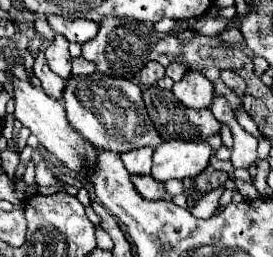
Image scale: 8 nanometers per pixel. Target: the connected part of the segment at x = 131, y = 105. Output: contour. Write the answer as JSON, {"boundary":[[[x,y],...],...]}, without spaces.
{"boundary":[[[99,72],[91,76],[71,76],[67,78],[61,100],[71,126],[97,148],[123,152],[139,146],[155,148],[157,144],[163,142],[159,140],[159,134],[151,118],[147,118],[147,110],[141,98],[141,88],[135,82],[129,82],[125,78],[105,76]]]}

